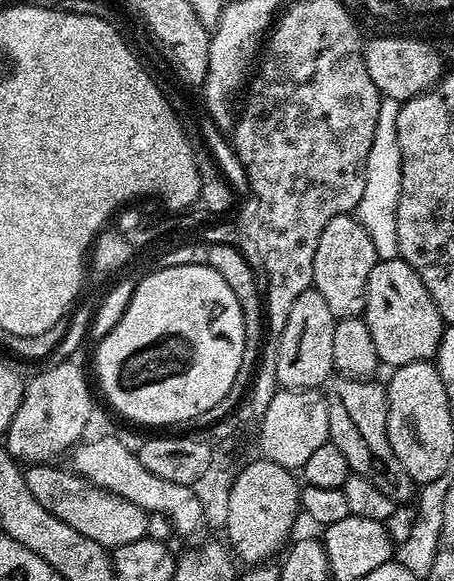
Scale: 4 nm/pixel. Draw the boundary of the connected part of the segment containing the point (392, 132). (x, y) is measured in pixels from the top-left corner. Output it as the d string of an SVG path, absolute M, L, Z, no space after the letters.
M381 97L378 108L378 128L374 130L374 144L370 144L370 156L366 156L366 188L362 188L362 200L358 200L354 216L366 228L374 244L377 259L395 258L398 248L398 196L402 188L402 152L398 148L398 112L402 103L396 99Z

